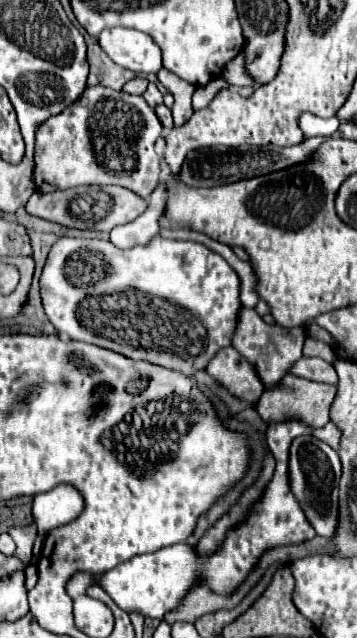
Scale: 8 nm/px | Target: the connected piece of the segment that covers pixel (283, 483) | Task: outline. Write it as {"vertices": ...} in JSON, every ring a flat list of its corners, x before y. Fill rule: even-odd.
{"vertices":[[299,421,269,425,267,443,269,443,271,453,277,461,273,481,269,483,263,501,259,501,253,507,249,519,235,531,229,531,229,535,223,543,223,549,219,553,201,559,201,557,197,557,195,549,191,549,187,543,179,543,179,545,163,547,155,553,137,555,137,557,129,559,127,563,121,563,115,569,103,573,99,579,95,579,95,583,98,583,99,587,103,587,103,591,123,611,129,613,129,611,137,609,145,617,163,619,163,615,167,611,171,611,179,605,179,601,187,595,187,591,193,585,205,583,213,591,221,593,221,595,229,595,247,577,247,573,259,561,263,551,277,547,277,545,291,545,291,543,303,543,307,539,313,539,315,529,311,527,311,523,307,523,303,509,299,507,299,503,295,503,295,497,291,497,291,489,289,489,289,445,295,437,307,435,307,433,315,435,317,439,323,439,333,449,337,449,339,437,341,437,341,431,333,423,327,423,321,429,309,429,307,425,303,425]]}

